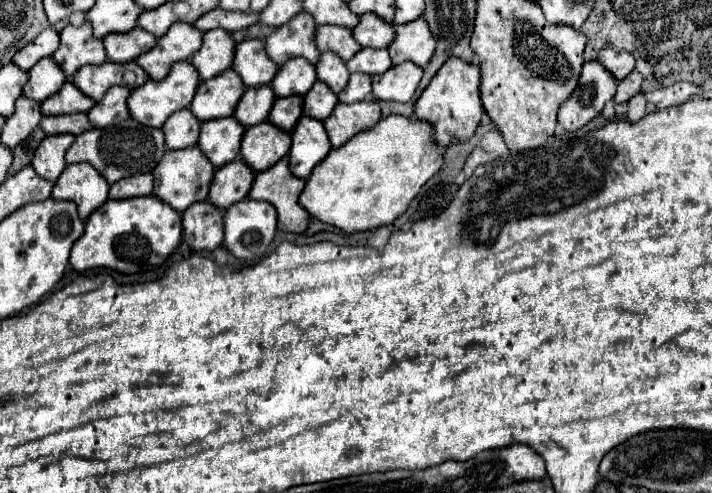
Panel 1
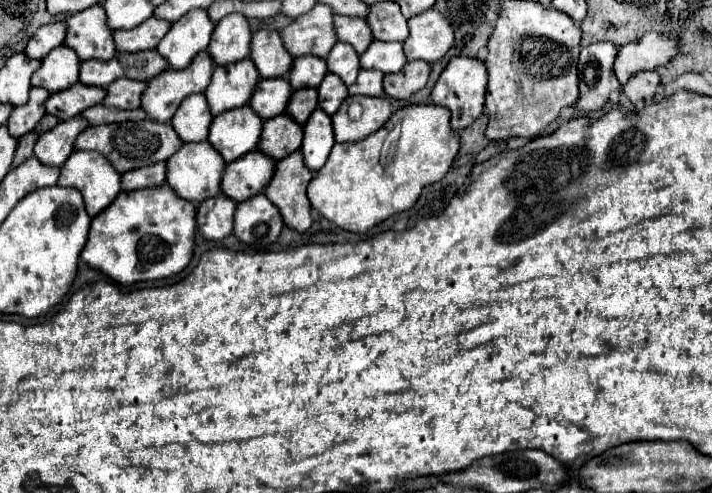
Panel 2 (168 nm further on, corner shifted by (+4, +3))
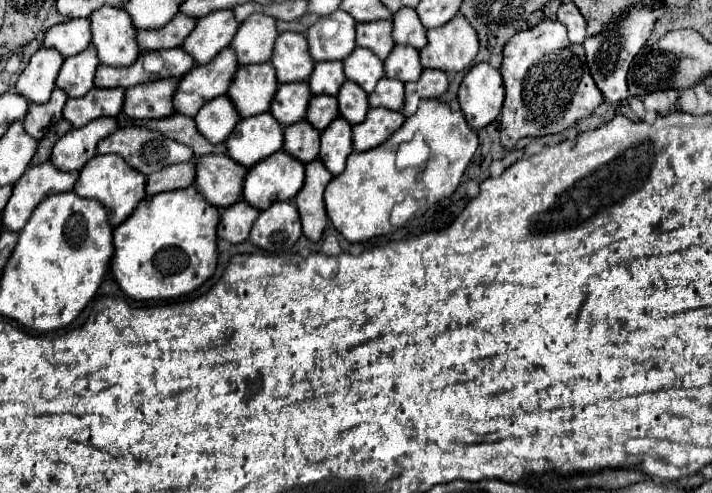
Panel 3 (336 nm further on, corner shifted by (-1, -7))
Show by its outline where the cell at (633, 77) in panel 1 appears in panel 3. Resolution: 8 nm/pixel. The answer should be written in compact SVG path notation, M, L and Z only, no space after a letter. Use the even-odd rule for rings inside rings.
M667 89L667 91L653 91L653 93L647 93L643 97L643 105L647 111L655 111L659 115L665 115L669 113L673 107L675 107L675 101L677 101L679 93L677 89Z

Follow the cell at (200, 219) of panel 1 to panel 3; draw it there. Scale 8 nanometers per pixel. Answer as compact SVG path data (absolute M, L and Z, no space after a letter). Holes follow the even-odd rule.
M237 201L235 205L223 209L219 225L217 225L217 237L225 239L229 243L241 243L249 237L249 231L255 223L255 217L259 211L251 207L245 201Z

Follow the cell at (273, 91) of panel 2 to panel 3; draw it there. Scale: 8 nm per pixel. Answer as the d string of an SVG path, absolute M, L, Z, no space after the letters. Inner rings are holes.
M305 81L285 83L285 85L279 85L269 111L271 115L275 115L275 119L279 119L283 127L289 127L305 117L309 99L311 99L311 91Z

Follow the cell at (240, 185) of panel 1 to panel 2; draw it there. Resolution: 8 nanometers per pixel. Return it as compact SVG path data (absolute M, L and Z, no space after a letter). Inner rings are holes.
M254 149L246 153L238 161L226 165L224 179L222 179L222 193L230 195L234 201L246 201L272 181L276 171L276 159L270 159L262 151Z

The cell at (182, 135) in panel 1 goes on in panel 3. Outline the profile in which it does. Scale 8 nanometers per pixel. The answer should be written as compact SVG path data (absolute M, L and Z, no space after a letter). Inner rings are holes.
M221 95L217 99L211 99L211 103L203 105L195 115L195 125L209 143L223 143L239 121L239 115L231 105L233 103L229 101L229 97Z

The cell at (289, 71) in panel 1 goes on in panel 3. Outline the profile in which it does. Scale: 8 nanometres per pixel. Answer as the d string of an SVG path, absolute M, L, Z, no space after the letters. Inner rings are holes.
M341 61L315 63L315 69L309 77L309 87L313 95L337 95L343 83L345 83L345 75Z

